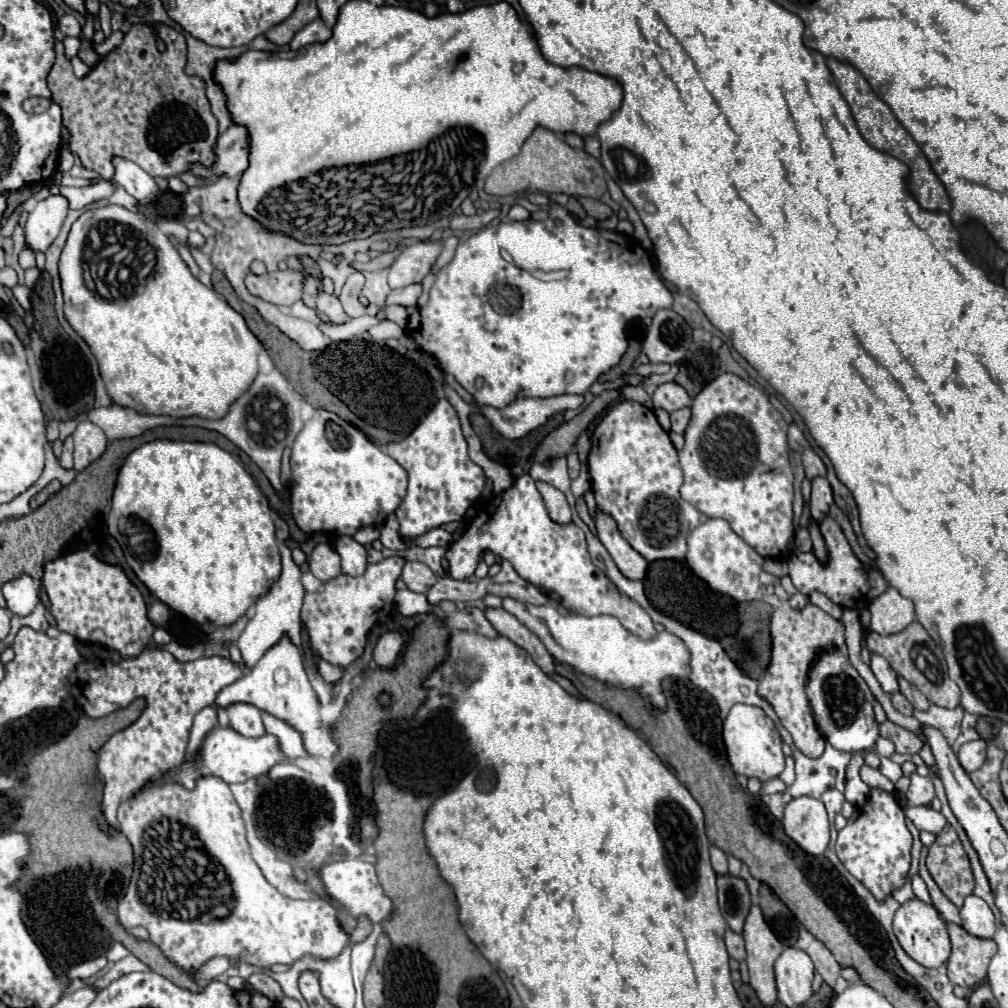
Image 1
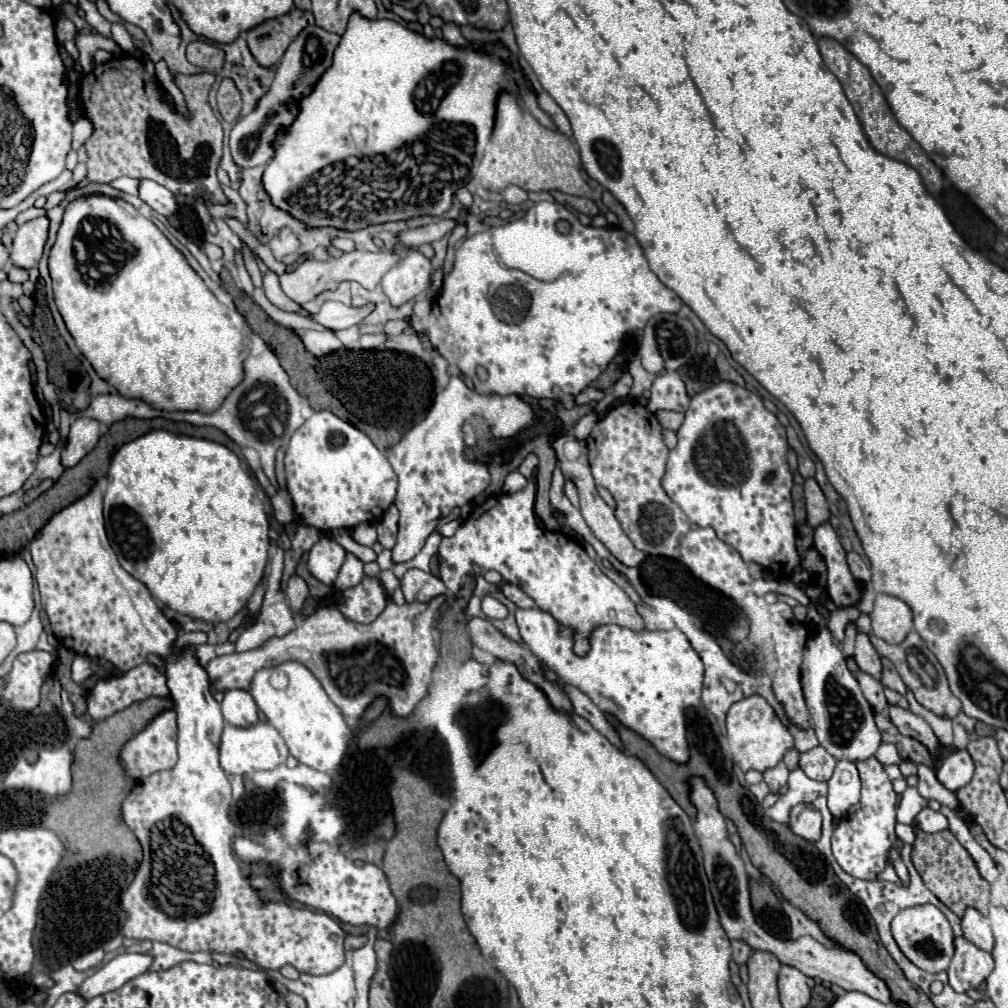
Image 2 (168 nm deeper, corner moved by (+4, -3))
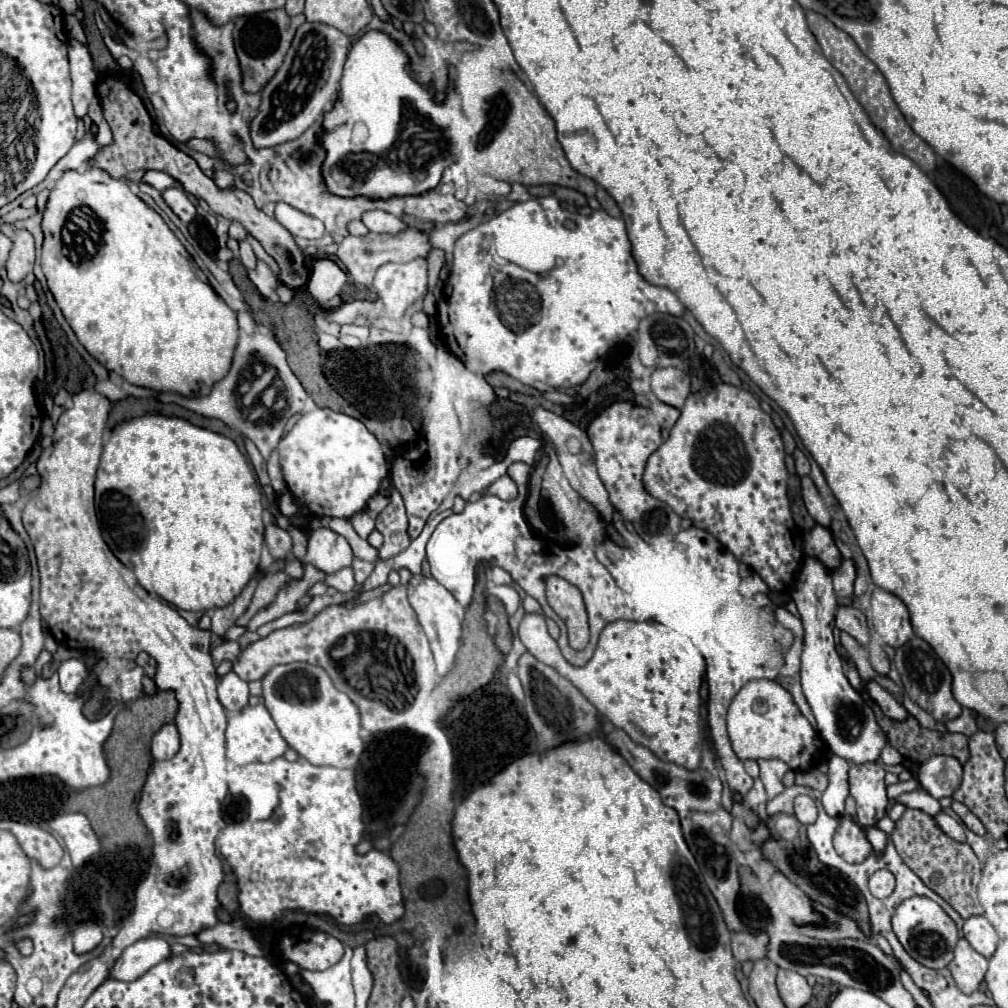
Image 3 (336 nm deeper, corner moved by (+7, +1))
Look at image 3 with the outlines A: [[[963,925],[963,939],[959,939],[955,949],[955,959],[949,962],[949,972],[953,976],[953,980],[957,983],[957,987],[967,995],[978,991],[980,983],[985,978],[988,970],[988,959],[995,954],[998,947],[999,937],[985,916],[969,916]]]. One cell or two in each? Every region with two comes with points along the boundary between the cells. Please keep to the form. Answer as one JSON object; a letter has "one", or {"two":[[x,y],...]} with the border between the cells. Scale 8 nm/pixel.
{"A":{"two":[[963,938],[975,949],[987,959]]}}

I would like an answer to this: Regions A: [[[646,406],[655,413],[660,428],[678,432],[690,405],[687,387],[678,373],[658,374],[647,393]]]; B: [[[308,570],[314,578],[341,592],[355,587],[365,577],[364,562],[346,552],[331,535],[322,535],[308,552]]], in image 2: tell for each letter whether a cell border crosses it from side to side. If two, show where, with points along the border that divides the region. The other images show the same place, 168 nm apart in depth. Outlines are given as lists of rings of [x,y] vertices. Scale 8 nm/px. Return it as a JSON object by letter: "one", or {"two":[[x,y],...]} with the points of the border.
{"A":{"two":[[655,413],[662,409],[678,410],[684,413]]},"B":{"two":[[347,552],[339,566],[335,580],[332,583],[333,585]]}}

